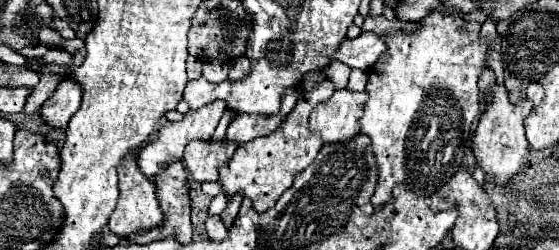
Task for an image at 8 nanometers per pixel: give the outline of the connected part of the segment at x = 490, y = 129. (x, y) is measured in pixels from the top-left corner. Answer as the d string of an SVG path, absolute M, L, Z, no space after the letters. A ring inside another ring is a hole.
M503 84L491 86L491 104L479 118L479 126L473 136L473 154L479 160L483 172L491 174L497 184L505 184L511 176L519 172L519 164L527 162L527 138L523 122L531 112L531 102L511 102Z

